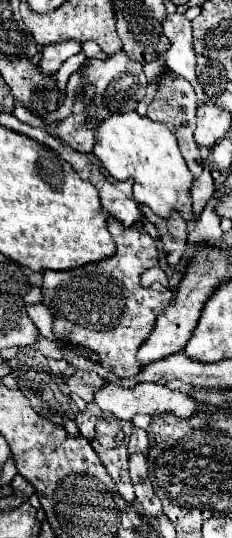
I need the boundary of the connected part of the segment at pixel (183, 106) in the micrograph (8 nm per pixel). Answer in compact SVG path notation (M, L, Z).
M176 73L162 75L162 79L158 83L158 91L154 95L154 101L148 105L148 117L152 121L160 121L160 123L170 127L170 131L178 139L178 145L180 145L180 151L182 151L182 157L184 157L186 165L190 167L192 175L198 177L200 171L202 171L202 161L200 161L200 147L196 145L194 135L192 135L194 127L196 127L196 93L194 93L192 85Z

